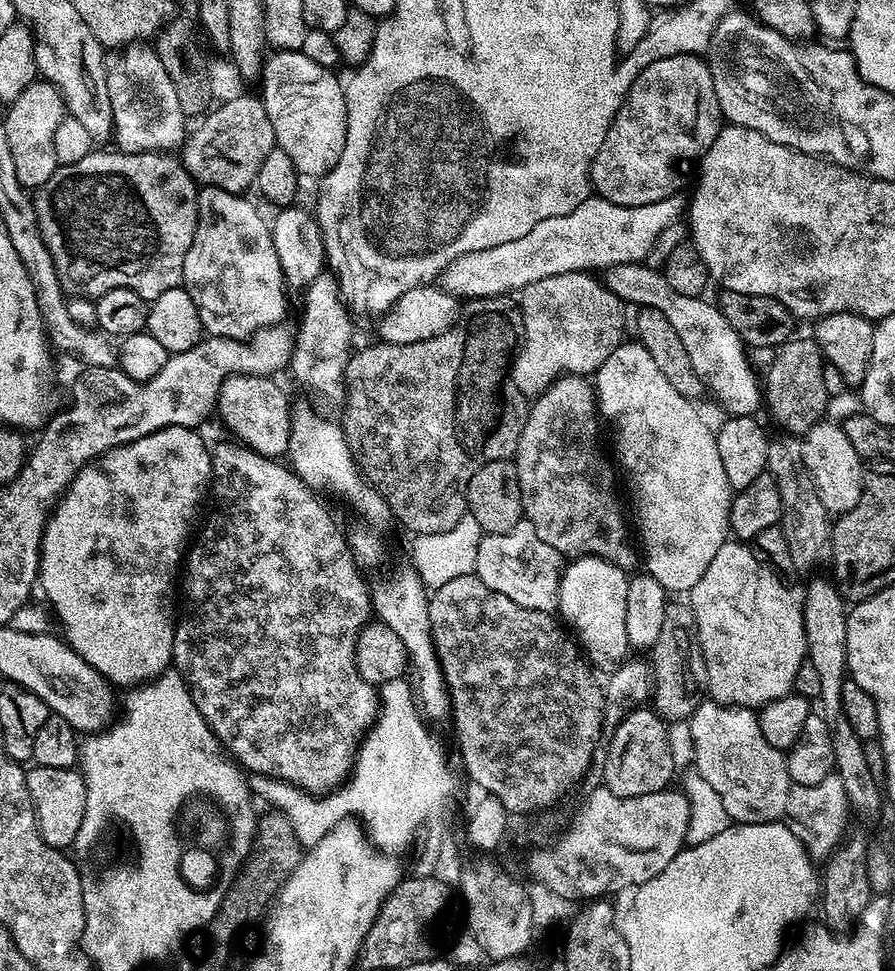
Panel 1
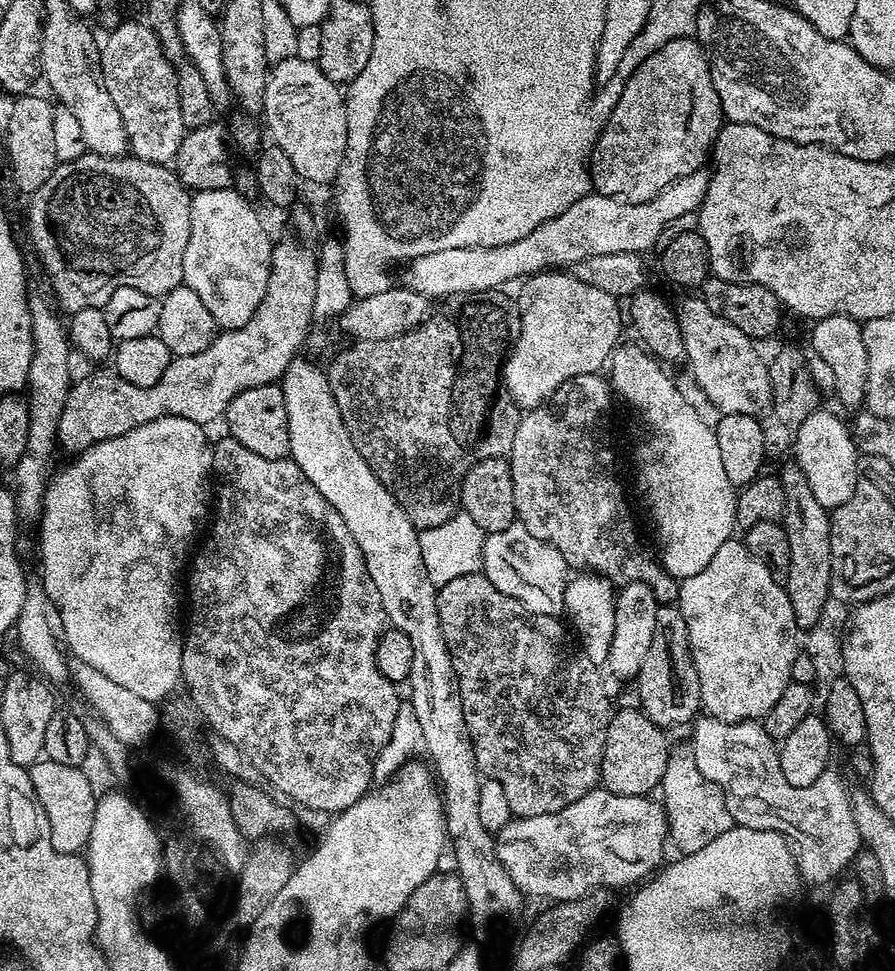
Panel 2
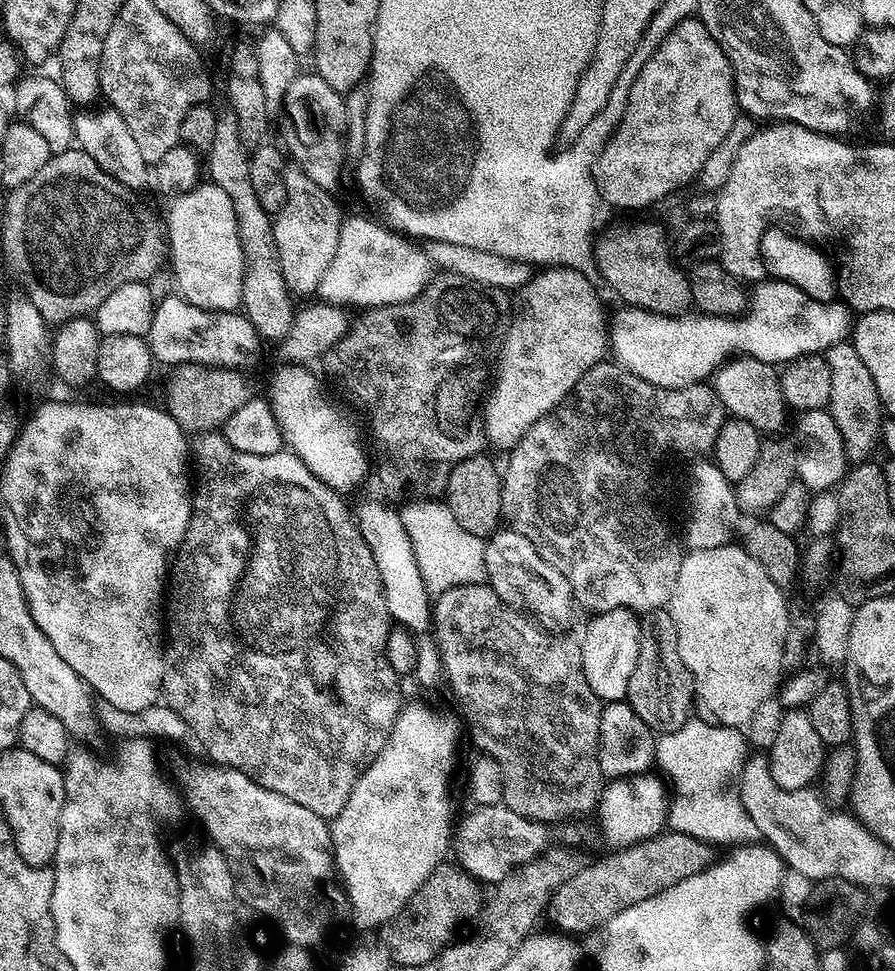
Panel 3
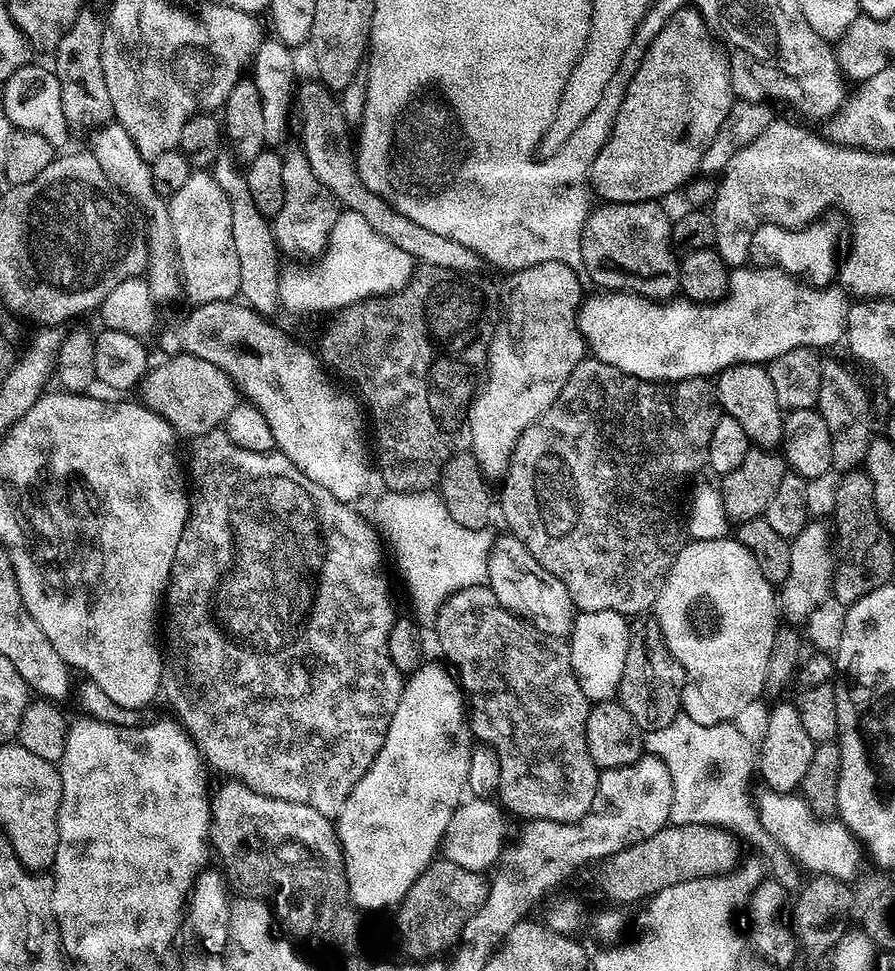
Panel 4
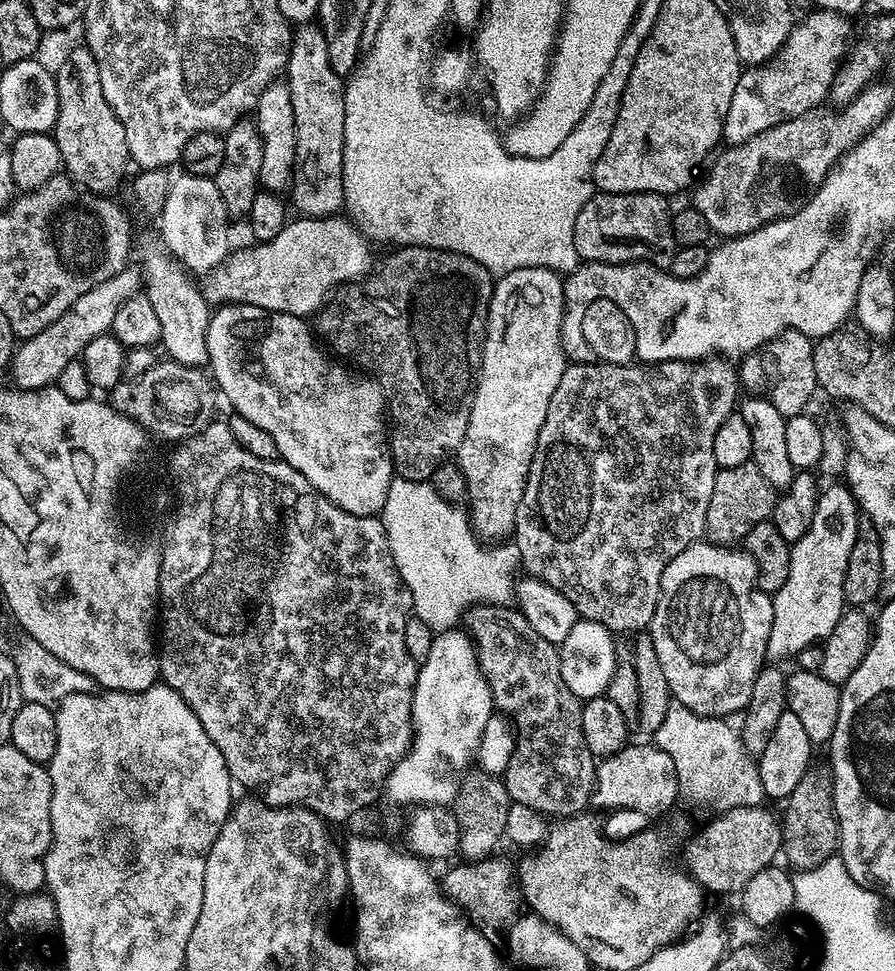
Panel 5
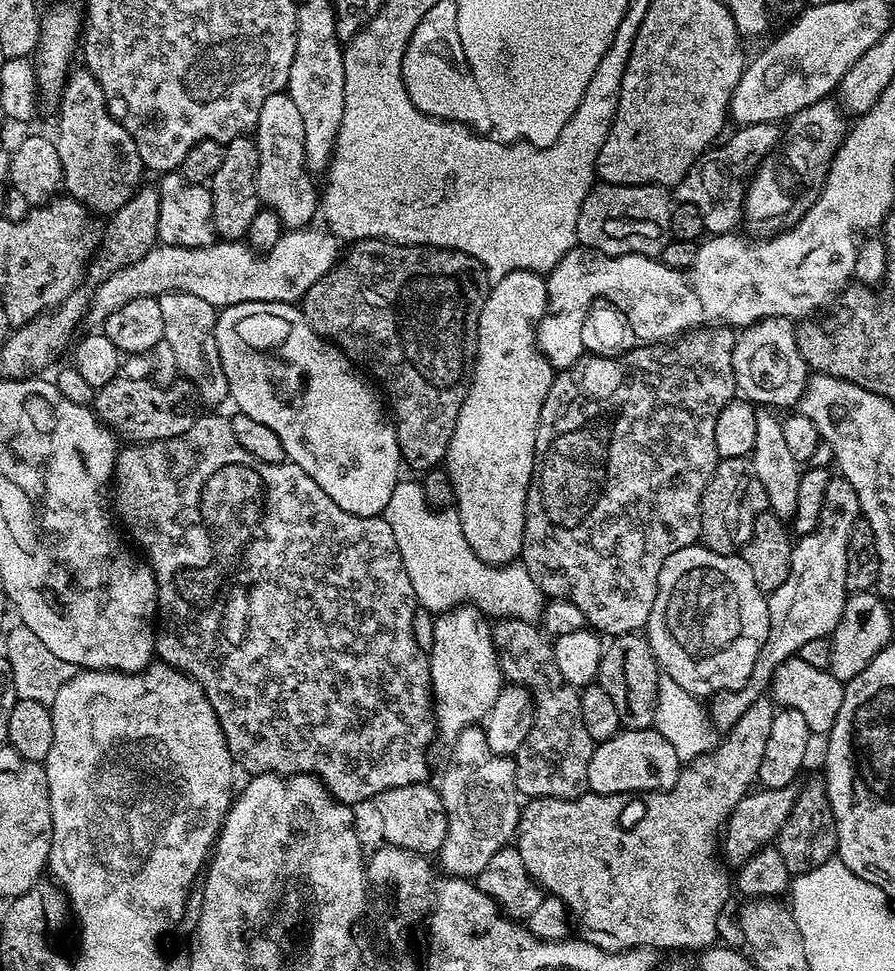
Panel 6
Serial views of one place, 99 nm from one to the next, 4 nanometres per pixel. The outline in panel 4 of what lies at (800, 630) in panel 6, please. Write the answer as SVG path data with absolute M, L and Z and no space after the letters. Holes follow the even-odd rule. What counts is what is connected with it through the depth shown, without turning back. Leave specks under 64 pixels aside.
M822 520L809 521L802 533L791 541L790 574L781 585L778 606L783 619L785 616L785 621L794 626L805 623L811 612L831 593L836 556L831 529L824 523L826 522Z

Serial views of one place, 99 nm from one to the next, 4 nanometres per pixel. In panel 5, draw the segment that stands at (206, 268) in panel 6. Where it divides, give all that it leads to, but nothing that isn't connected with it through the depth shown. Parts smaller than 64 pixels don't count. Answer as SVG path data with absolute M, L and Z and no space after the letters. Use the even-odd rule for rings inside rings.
M340 214L295 219L287 221L280 233L268 242L255 243L252 248L235 249L211 273L210 288L206 288L204 292L209 305L250 304L268 312L286 313L303 319L317 313L338 289L371 273L374 266L371 243L351 219ZM131 267L124 268L114 278L92 287L74 302L70 310L66 310L66 314L17 347L8 374L19 391L41 391L53 385L68 362L77 359L94 338L111 329L119 306L141 289L141 275L133 270Z

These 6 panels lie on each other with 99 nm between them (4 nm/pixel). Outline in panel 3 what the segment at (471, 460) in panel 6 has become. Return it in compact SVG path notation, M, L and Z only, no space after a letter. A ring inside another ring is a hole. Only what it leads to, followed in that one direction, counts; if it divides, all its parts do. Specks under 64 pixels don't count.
M560 266L541 271L515 293L516 313L504 336L500 369L482 404L482 432L494 443L515 444L539 416L564 400L582 374L605 359L610 336L592 283L581 272Z

